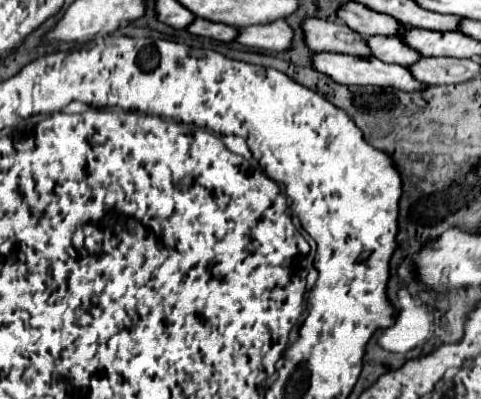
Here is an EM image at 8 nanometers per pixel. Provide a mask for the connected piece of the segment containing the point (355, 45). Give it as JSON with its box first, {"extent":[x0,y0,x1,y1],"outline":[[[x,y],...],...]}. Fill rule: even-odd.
{"extent":[302,17,370,57],"outline":[[[308,17],[302,21],[304,41],[310,51],[330,51],[330,53],[346,53],[356,57],[368,57],[370,49],[366,41],[356,33],[350,31],[344,23],[332,23],[316,17]],[[318,41],[318,45],[312,45]]]}

